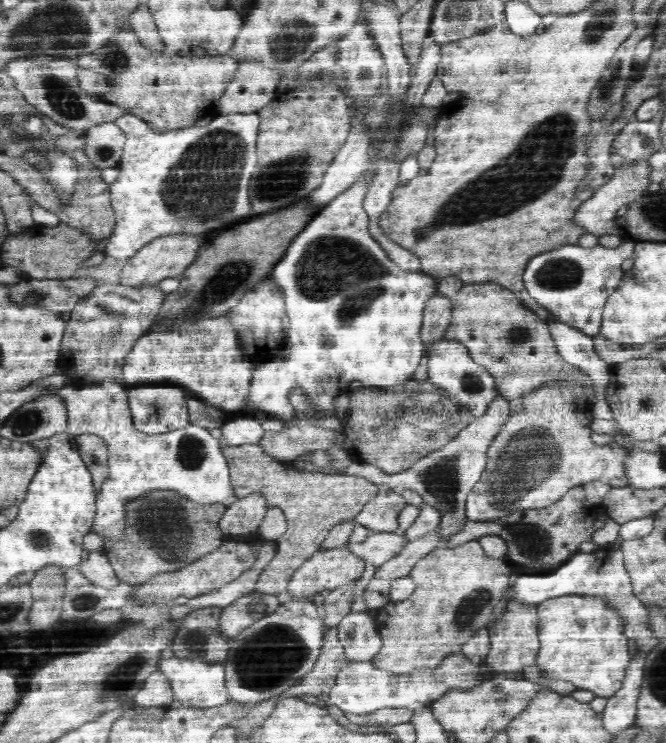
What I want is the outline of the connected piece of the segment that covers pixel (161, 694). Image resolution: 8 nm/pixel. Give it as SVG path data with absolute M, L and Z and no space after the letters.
M155 671L146 678L146 681L134 692L131 704L146 708L167 707L173 701L172 690L166 676Z

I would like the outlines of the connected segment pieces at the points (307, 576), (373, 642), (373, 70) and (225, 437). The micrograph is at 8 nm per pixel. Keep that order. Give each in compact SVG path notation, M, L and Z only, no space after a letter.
M346 545L334 550L316 550L294 573L287 593L294 598L310 598L323 590L334 590L357 581L364 572L365 562L354 556Z
M364 611L347 614L337 626L337 633L349 662L371 661L381 650L375 621L368 619Z
M358 21L349 34L354 36L345 36L337 41L340 47L340 54L337 58L337 64L345 70L350 78L350 89L358 94L374 94L374 90L386 81L387 68L385 62L376 50L374 41L364 36L368 34L362 21Z
M254 416L248 418L236 418L232 422L224 422L220 426L222 436L218 442L224 446L238 446L246 442L257 443L265 432L261 423Z

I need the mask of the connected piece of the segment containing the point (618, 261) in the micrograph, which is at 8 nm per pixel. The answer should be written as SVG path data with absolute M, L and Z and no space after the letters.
M625 235L618 247L566 245L540 254L529 262L523 274L526 291L560 321L594 337L600 330L605 302L624 276L623 264L633 257L640 241Z

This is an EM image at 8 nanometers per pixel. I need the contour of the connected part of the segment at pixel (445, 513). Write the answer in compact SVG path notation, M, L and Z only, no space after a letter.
M500 396L488 405L482 416L470 422L444 448L428 454L404 472L386 474L371 464L358 463L357 461L353 461L347 472L370 478L372 482L377 483L382 493L394 492L400 495L402 488L406 488L423 496L424 504L430 505L438 511L439 526L436 535L438 535L440 547L450 548L453 538L464 532L465 524L469 521L466 512L467 498L479 481L482 470L486 469L484 468L486 466L486 452L490 442L509 417L508 401Z

